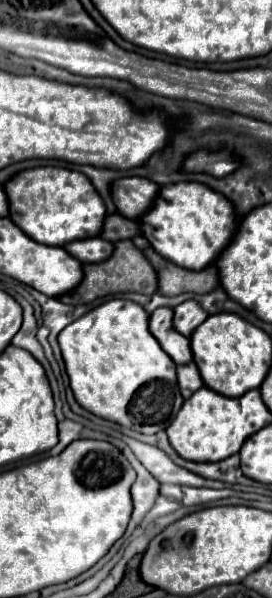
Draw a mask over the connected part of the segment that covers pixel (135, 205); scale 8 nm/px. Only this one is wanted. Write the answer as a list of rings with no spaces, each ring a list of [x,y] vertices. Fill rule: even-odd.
[[[123,177],[111,185],[113,203],[127,219],[139,219],[139,215],[143,215],[143,211],[147,211],[147,207],[155,201],[157,191],[159,185],[145,177]]]

